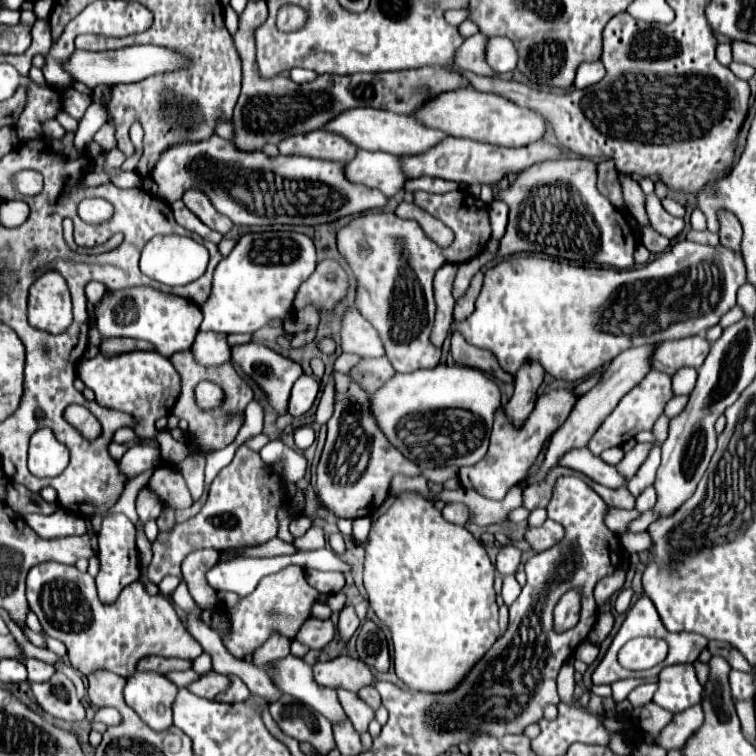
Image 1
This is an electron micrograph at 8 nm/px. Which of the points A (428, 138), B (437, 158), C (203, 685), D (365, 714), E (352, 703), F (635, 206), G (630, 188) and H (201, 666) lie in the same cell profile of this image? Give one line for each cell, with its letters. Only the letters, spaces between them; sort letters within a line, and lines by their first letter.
A
B
C
D E
F G
H

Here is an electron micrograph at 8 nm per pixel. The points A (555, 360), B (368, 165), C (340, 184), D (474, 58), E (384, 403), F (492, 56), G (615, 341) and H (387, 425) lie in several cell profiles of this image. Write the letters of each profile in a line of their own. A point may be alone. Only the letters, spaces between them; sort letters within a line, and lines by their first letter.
A G
B
C
D
E H
F

